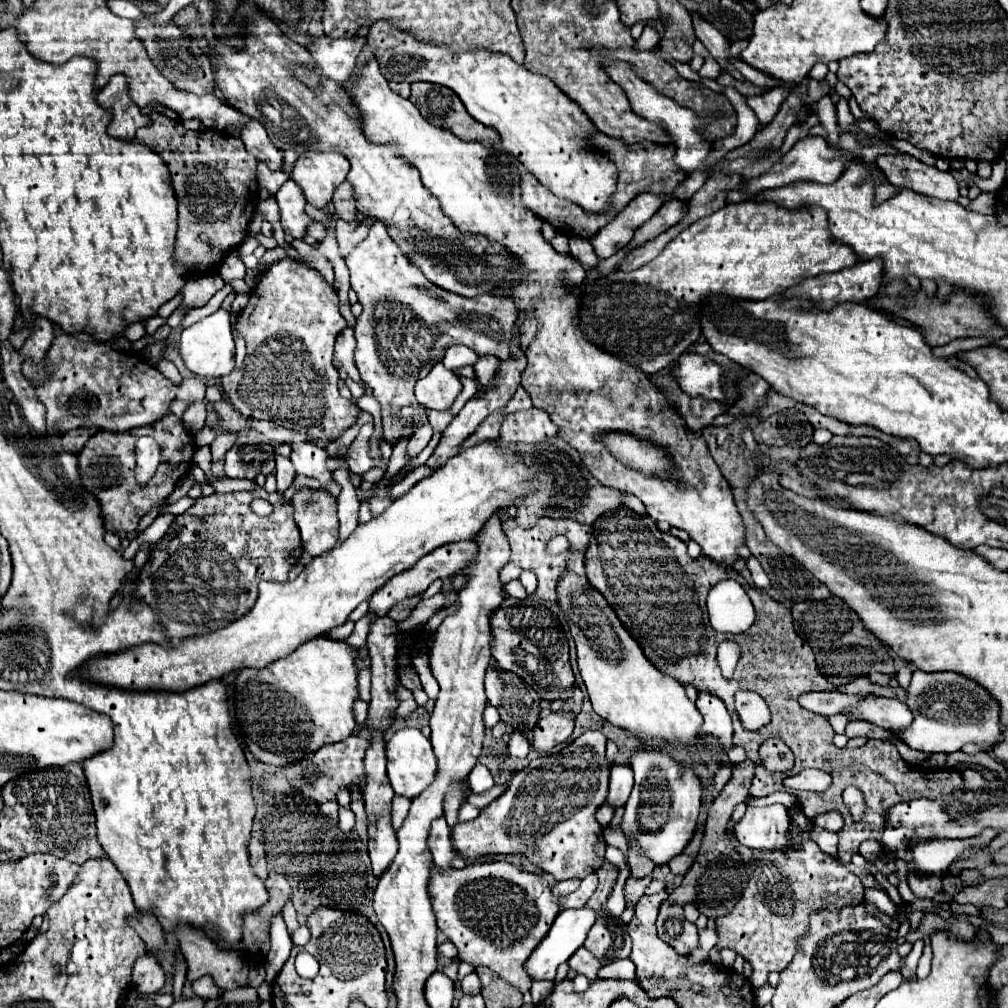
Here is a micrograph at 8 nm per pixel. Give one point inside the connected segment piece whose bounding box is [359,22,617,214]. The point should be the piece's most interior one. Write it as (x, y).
(551, 135)

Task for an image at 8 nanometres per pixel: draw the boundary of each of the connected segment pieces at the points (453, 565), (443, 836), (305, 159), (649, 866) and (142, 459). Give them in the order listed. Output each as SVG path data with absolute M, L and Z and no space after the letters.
M463 540L463 542L453 542L453 544L447 544L447 546L439 546L439 550L433 550L431 554L423 556L423 558L421 558L415 566L411 566L409 570L405 570L405 572L393 576L385 586L381 586L381 588L371 596L371 602L373 602L375 612L383 616L383 614L389 612L389 608L391 608L393 604L405 600L405 598L409 598L409 596L419 596L419 594L423 594L423 592L429 588L431 582L435 582L435 580L439 580L439 578L445 580L445 578L455 576L465 564L469 564L469 562L475 558L475 554L477 554L477 546L475 546L475 542L471 542L471 540Z
M437 818L431 824L427 846L431 850L431 856L433 856L435 864L441 870L449 870L449 862L455 858L455 850L451 846L451 834L449 834L449 830L441 830L441 818Z
M303 152L295 162L291 178L303 188L305 198L315 208L327 208L335 188L347 178L349 162L335 152Z
M629 842L629 858L627 858L627 862L629 862L631 874L635 878L643 878L643 876L651 874L653 868L655 868L655 864L649 858L645 858L641 852L637 852L637 848L631 842Z
M139 440L139 458L137 458L137 484L147 486L159 466L159 448L155 440Z

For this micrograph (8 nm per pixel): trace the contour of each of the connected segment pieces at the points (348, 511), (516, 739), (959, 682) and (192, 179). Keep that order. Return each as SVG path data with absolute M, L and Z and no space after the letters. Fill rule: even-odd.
M337 458L343 468L341 470L335 470L333 472L333 478L341 484L341 494L337 498L339 502L339 522L341 522L341 528L339 528L339 542L347 540L349 534L357 528L357 512L359 512L359 498L357 498L357 490L353 488L353 484L349 482L349 470L345 468L345 460L343 458Z
M513 732L507 748L509 748L509 756L513 760L523 760L529 754L531 744L529 744L529 740L527 740L527 736L523 732Z
M917 668L913 670L907 694L905 704L913 712L913 722L903 730L893 732L893 736L909 748L927 754L953 754L965 744L979 744L983 750L991 750L1003 742L999 702L975 680L957 672L923 672Z
M151 114L151 118L151 126L137 130L137 140L161 154L171 172L179 202L175 256L187 268L217 268L223 258L245 238L247 224L257 208L257 158L245 150L241 138L233 138L227 132L207 128L207 134L191 132L189 138L179 122L173 122L161 114ZM203 234L209 236L209 242L203 240Z

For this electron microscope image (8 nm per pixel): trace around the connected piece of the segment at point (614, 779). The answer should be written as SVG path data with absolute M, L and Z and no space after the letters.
M613 764L609 776L609 802L617 808L623 806L633 788L633 770L625 764Z

